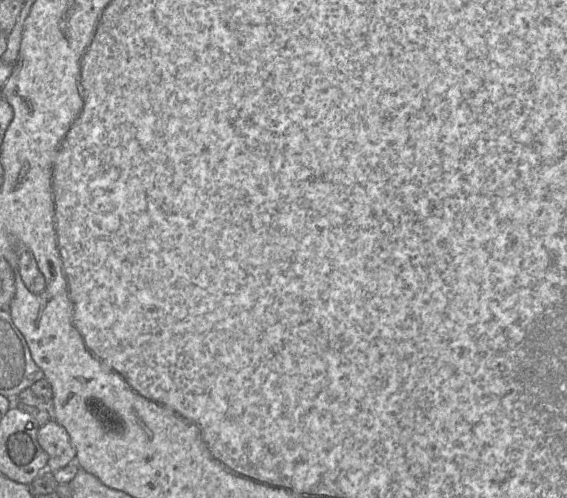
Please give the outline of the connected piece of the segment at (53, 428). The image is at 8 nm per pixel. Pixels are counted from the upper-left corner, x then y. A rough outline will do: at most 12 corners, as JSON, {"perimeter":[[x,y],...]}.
{"perimeter":[[53,419],[39,427],[37,441],[48,455],[46,470],[75,462],[66,429]]}

